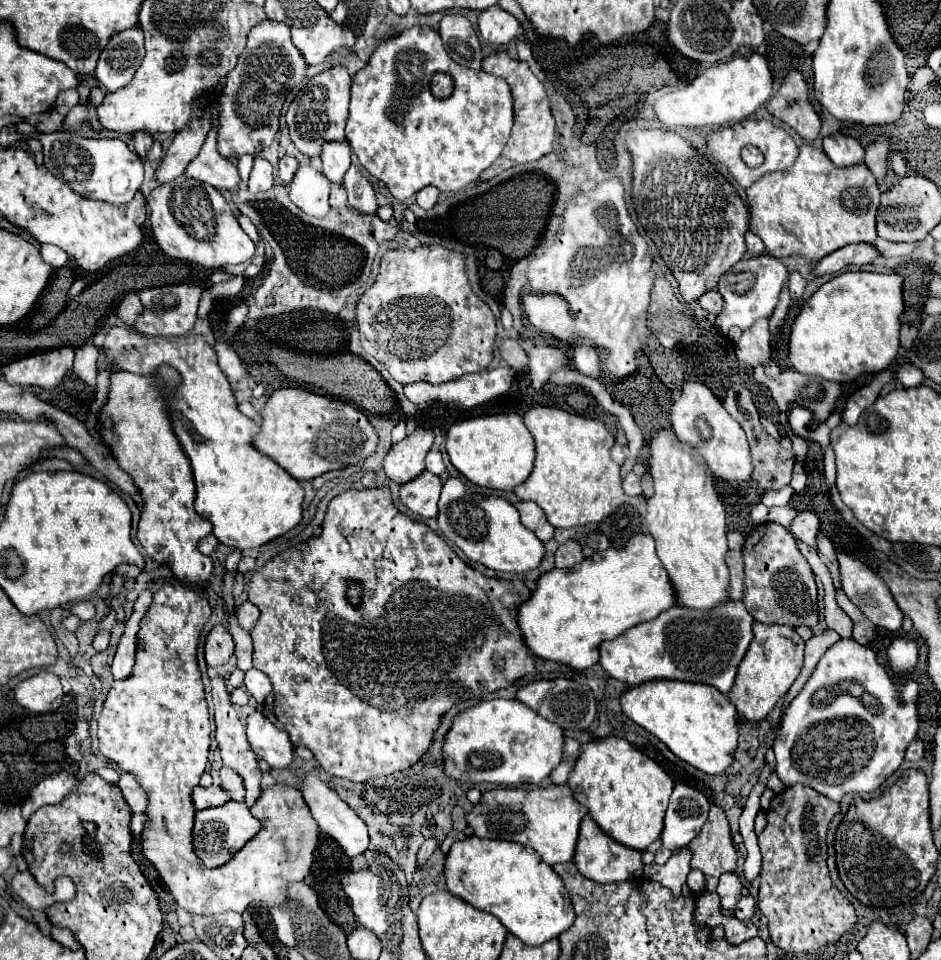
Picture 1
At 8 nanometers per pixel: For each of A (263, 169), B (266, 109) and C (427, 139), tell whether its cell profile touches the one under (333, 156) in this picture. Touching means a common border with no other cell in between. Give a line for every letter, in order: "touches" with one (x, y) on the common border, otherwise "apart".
A: apart
B: apart
C: touches (349, 144)

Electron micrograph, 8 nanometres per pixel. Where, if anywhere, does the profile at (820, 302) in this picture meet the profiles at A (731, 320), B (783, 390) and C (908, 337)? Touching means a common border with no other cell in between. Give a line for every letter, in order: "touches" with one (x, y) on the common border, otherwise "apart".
A: apart
B: touches (816, 376)
C: touches (899, 335)

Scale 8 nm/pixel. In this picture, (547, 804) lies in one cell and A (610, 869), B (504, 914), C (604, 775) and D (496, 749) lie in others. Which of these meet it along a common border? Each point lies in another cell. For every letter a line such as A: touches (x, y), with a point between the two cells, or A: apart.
A: touches (577, 837)
B: touches (516, 842)
C: touches (575, 798)
D: touches (511, 787)

